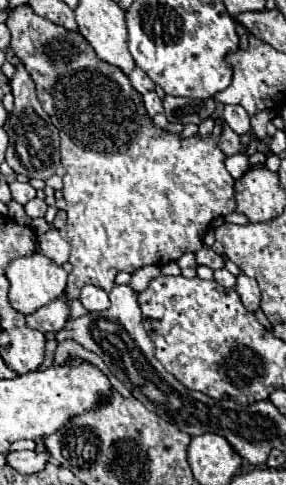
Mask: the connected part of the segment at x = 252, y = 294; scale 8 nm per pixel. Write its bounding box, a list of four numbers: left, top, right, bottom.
[235,275,261,313]

